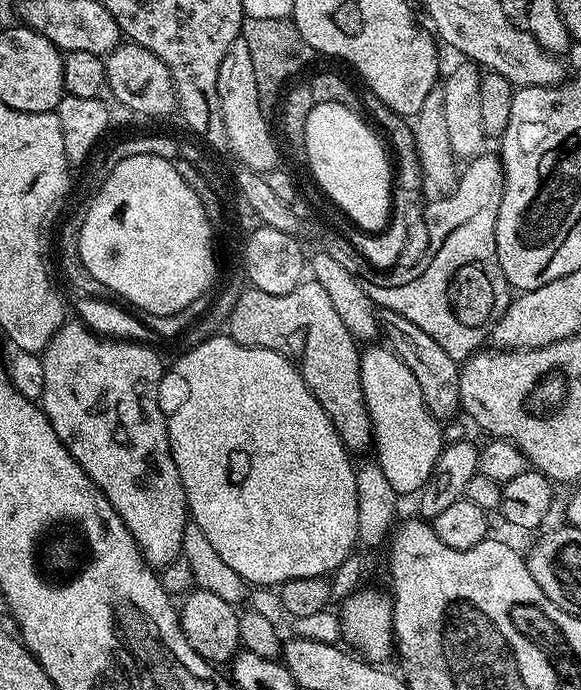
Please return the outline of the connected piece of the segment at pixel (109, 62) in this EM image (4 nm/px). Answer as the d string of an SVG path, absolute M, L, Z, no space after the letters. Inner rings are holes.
M121 42L107 53L106 66L107 86L113 91L113 97L122 105L136 112L137 116L165 118L177 111L178 97L176 87L172 84L172 75L167 66L150 50L141 44Z

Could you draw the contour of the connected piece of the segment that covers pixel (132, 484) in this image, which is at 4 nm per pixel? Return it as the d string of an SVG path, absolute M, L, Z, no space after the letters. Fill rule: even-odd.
M64 323L53 332L52 339L44 347L44 413L72 457L114 506L143 552L145 562L151 564L153 569L161 570L175 556L177 559L181 555L184 528L190 522L188 500L178 478L178 466L174 466L174 458L170 454L168 424L160 408L160 379L165 374L166 364L160 361L154 349L148 348L152 346L147 343L105 338L83 323L75 323Z

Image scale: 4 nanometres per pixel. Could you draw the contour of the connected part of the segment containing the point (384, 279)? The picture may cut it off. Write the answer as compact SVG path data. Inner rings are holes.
M481 154L471 157L459 173L456 188L449 196L432 198L424 208L424 224L428 227L428 245L417 264L409 268L397 267L395 270L365 270L359 273L358 279L362 290L384 312L402 314L418 326L423 333L434 338L450 358L463 362L469 356L481 351L492 335L492 328L506 314L512 305L514 289L509 284L506 274L502 274L496 257L496 227L498 210L502 206L504 193L504 166L499 155Z

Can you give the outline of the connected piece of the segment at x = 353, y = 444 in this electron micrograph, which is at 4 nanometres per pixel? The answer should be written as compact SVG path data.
M305 279L294 290L290 290L290 294L266 294L257 288L245 287L233 312L228 316L226 332L242 346L274 350L293 361L299 368L300 376L306 382L306 386L322 406L322 410L326 410L330 422L338 430L349 453L357 454L356 452L362 451L366 446L368 448L373 443L371 418L367 416L367 406L364 404L360 381L361 349L357 340L350 334L350 330L346 330L346 322L338 318L334 305L326 295L326 290L322 290L322 286L315 280Z

